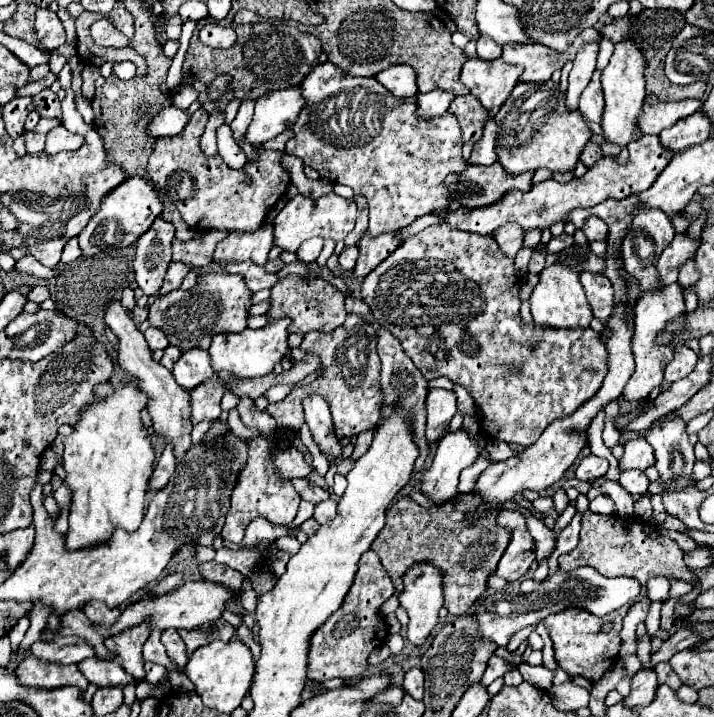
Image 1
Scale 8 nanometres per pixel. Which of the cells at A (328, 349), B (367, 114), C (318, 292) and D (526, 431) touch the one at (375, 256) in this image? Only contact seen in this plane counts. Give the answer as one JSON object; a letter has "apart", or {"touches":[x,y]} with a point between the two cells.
{"A":"apart","B":{"touches":[380,234]},"C":"apart","D":{"touches":[380,262]}}

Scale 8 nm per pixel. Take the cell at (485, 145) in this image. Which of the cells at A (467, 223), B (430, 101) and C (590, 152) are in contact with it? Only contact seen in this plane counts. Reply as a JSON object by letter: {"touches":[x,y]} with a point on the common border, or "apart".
{"A":"apart","B":"apart","C":"apart"}

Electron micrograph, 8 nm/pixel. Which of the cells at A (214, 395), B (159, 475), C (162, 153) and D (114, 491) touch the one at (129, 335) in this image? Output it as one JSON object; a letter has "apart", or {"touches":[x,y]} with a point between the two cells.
{"A":{"touches":[189,407]},"B":{"touches":[172,450]},"C":"apart","D":{"touches":[144,393]}}

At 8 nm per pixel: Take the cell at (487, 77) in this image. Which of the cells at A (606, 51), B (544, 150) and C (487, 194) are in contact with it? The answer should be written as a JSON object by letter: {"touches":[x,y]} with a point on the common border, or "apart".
{"A":"apart","B":{"touches":[508,97]},"C":"apart"}

